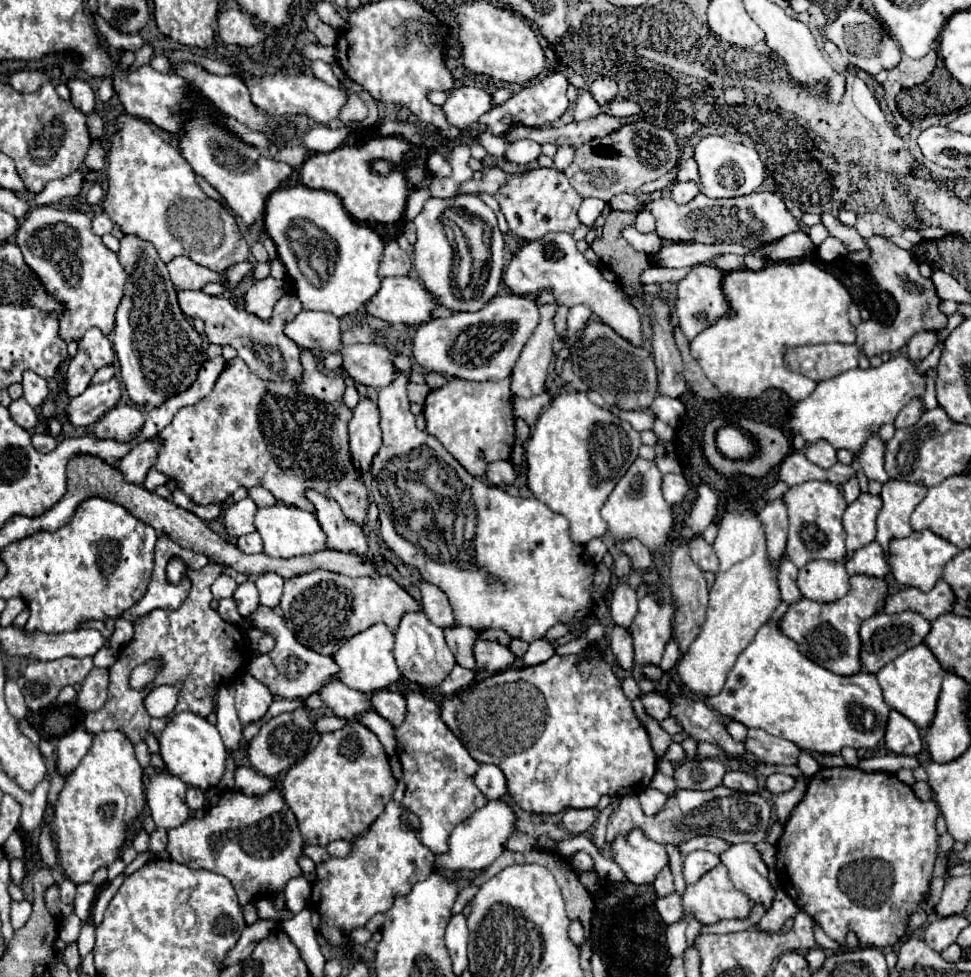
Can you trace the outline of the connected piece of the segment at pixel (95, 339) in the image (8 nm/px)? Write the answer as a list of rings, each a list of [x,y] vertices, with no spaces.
[[[89,328],[85,336],[79,340],[79,350],[71,358],[67,374],[65,374],[65,386],[63,392],[67,398],[75,398],[85,392],[85,388],[91,384],[93,374],[107,364],[113,364],[115,350],[111,340],[99,332],[99,328]]]

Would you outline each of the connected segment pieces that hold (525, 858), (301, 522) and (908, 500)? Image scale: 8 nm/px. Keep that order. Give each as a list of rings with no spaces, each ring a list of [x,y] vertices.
[[[505,850],[487,870],[485,874],[477,876],[473,882],[475,884],[483,884],[485,880],[489,880],[491,876],[495,876],[497,872],[501,872],[503,868],[511,866],[511,864],[539,864],[543,868],[547,868],[563,894],[565,900],[565,912],[571,920],[579,920],[585,926],[585,932],[589,934],[591,928],[591,914],[593,914],[593,900],[589,896],[589,892],[583,888],[583,884],[579,882],[575,870],[567,864],[567,860],[559,854],[551,854],[551,852],[543,852],[543,850],[531,850],[525,854],[519,852],[509,852]]]
[[[275,504],[271,508],[259,508],[255,516],[255,528],[263,538],[265,544],[265,554],[271,558],[293,558],[293,556],[307,556],[325,550],[325,532],[311,512],[303,512],[295,506],[285,506],[285,504]]]
[[[889,480],[883,484],[883,508],[877,518],[877,542],[885,556],[889,556],[889,542],[909,536],[913,532],[909,518],[915,506],[925,498],[927,488],[903,480]]]

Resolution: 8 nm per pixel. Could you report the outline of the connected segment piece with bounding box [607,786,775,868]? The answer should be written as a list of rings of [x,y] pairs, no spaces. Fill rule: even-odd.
[[[717,786],[707,792],[697,790],[677,790],[671,798],[667,798],[665,806],[655,816],[645,816],[637,796],[625,796],[619,808],[611,814],[607,824],[607,842],[611,844],[619,834],[627,836],[627,832],[639,828],[649,840],[657,844],[679,846],[683,840],[691,840],[691,836],[719,836],[727,842],[749,842],[755,844],[763,862],[773,868],[775,866],[775,848],[765,840],[771,820],[771,804],[761,794],[743,794],[733,792],[725,786]]]

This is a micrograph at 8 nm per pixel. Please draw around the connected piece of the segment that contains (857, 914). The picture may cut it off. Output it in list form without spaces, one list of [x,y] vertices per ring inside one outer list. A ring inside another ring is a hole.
[[[841,766],[841,768],[819,768],[819,772],[809,780],[809,788],[803,796],[803,800],[793,808],[785,830],[777,842],[777,882],[781,890],[787,890],[787,894],[793,898],[793,902],[807,912],[821,928],[823,932],[843,944],[845,936],[849,930],[853,930],[861,942],[861,946],[875,946],[875,948],[885,948],[885,946],[893,946],[897,944],[903,936],[905,936],[905,924],[911,912],[915,912],[923,900],[925,900],[925,892],[929,888],[931,876],[933,876],[933,866],[935,866],[935,858],[937,858],[937,846],[939,846],[939,834],[935,830],[935,820],[939,816],[939,808],[933,800],[929,802],[921,802],[911,786],[903,784],[895,774],[891,772],[863,772],[859,768],[853,766]]]

